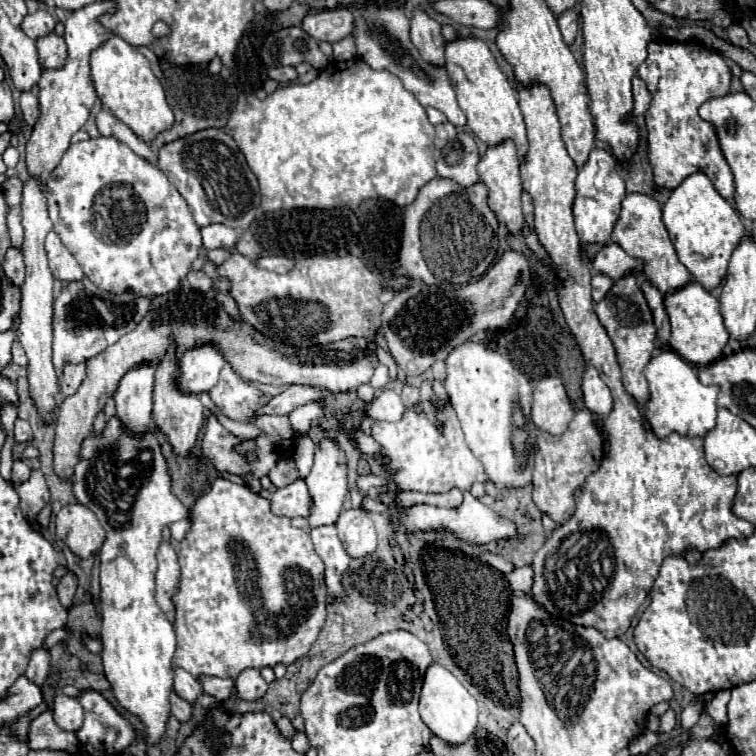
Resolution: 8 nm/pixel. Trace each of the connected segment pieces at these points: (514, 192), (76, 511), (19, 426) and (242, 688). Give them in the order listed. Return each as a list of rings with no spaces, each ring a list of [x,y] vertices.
[[[505,139],[493,147],[487,147],[485,155],[481,157],[477,171],[481,181],[487,185],[489,189],[489,207],[495,211],[497,219],[503,221],[507,225],[507,229],[511,233],[521,231],[525,217],[521,211],[521,193],[523,193],[523,183],[521,183],[521,175],[519,175],[519,155],[517,155],[517,147],[511,139]]]
[[[81,503],[65,505],[55,517],[55,525],[57,525],[57,537],[63,539],[67,543],[67,547],[79,557],[91,557],[105,541],[105,529],[99,525],[95,513]]]
[[[17,419],[15,421],[15,441],[27,442],[31,439],[31,427],[29,427],[29,423],[27,421],[23,421],[23,419]]]
[[[245,669],[237,681],[235,681],[235,689],[239,693],[239,697],[243,701],[257,701],[267,693],[267,683],[261,677],[261,673],[257,669]]]

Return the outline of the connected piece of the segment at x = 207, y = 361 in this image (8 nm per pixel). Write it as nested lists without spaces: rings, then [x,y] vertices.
[[[213,345],[187,351],[179,361],[177,387],[189,395],[207,393],[217,385],[221,367],[225,367],[225,359]]]

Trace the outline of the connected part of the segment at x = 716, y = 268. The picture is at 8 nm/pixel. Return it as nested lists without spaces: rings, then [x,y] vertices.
[[[705,173],[689,175],[663,205],[663,223],[677,249],[679,261],[707,291],[715,289],[727,275],[731,251],[741,241],[745,229],[737,209],[723,199]]]

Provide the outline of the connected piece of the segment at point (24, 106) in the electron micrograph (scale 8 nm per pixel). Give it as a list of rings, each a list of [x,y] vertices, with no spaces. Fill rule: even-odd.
[[[23,91],[21,93],[21,99],[19,99],[19,105],[21,105],[21,111],[23,111],[23,117],[29,125],[33,125],[37,121],[37,115],[39,115],[39,101],[37,101],[37,95],[33,91]]]

